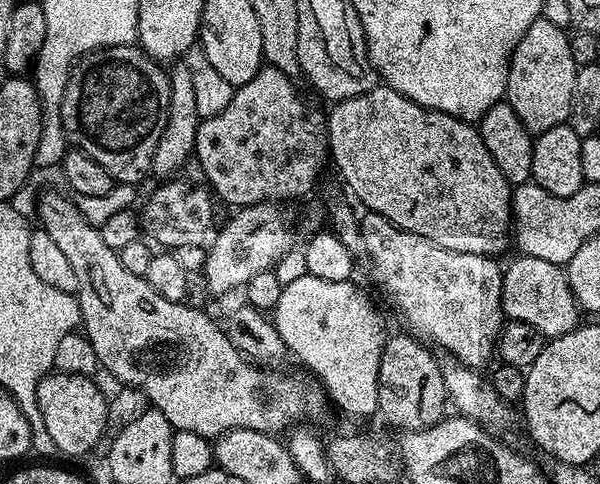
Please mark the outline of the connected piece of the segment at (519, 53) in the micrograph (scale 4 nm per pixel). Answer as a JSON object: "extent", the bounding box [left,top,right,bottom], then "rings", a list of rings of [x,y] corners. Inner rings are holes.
{"extent":[505,19,578,137],"rings":[[[537,19],[531,29],[519,37],[519,45],[515,45],[509,62],[505,99],[534,137],[569,121],[578,65],[575,57],[571,57],[569,35],[565,30],[562,24],[552,23],[550,19]]]}

